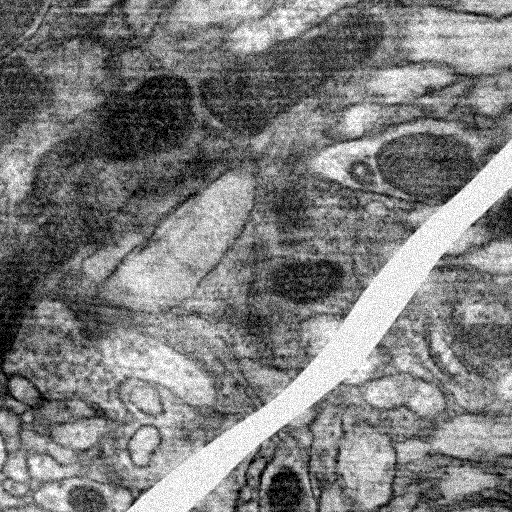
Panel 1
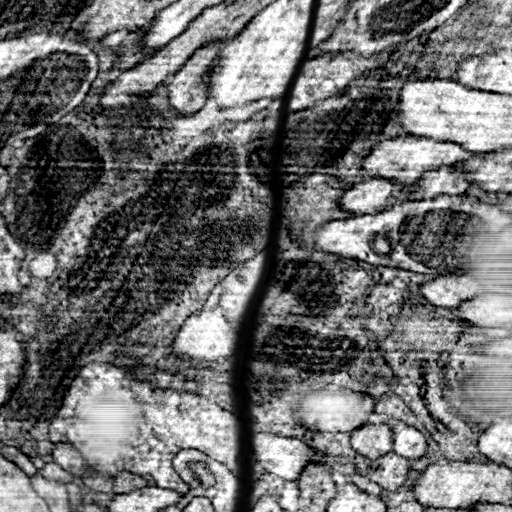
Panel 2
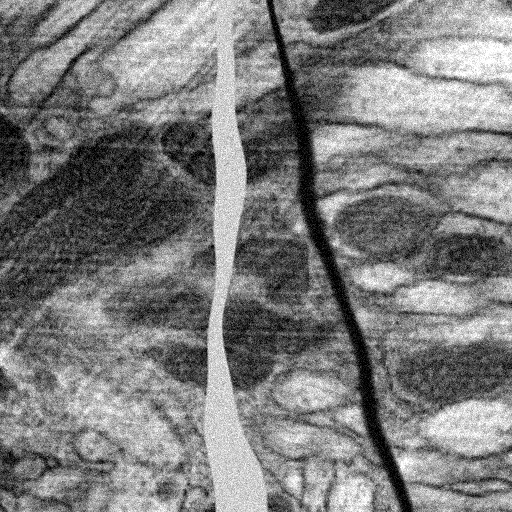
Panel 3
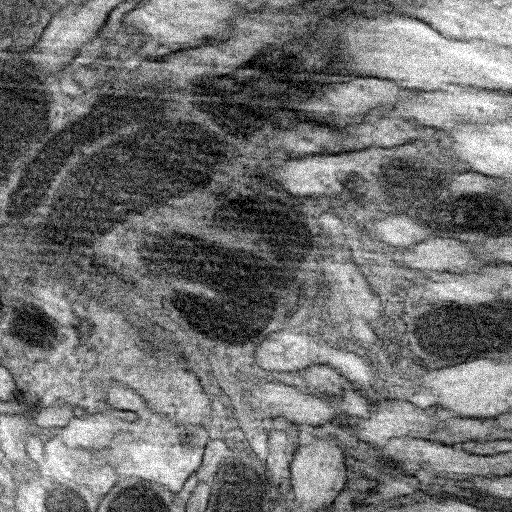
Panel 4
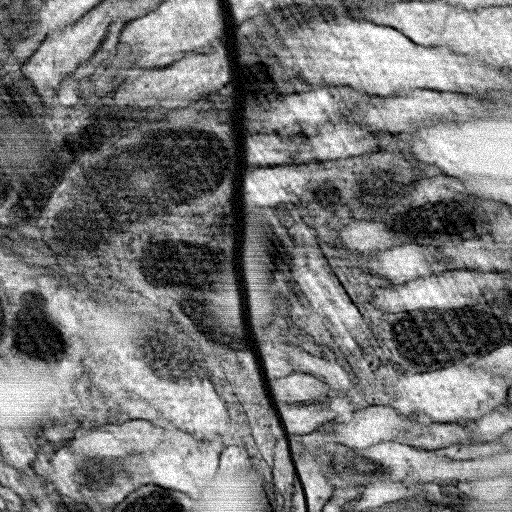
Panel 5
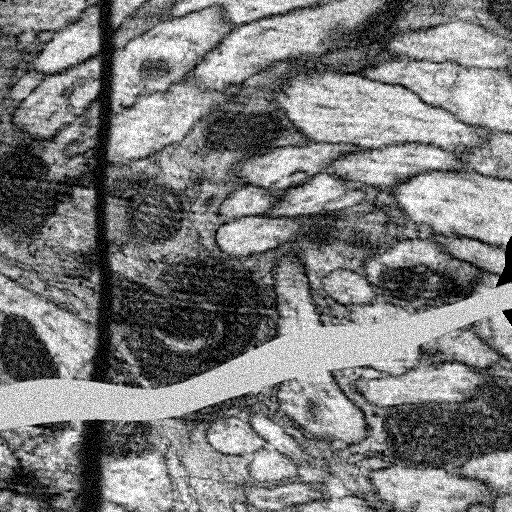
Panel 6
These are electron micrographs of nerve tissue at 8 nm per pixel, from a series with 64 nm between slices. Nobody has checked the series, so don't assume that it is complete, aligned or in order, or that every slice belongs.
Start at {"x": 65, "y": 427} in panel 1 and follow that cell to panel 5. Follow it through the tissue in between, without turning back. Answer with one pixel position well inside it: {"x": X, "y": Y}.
{"x": 117, "y": 443}

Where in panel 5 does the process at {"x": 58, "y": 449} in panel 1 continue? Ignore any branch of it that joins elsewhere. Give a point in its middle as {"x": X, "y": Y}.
{"x": 79, "y": 476}

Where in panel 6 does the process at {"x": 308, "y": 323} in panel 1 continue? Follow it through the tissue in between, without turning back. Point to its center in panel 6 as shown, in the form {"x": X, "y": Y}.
{"x": 232, "y": 437}

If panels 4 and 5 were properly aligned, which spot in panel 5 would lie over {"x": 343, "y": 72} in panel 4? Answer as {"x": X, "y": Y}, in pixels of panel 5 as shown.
{"x": 313, "y": 81}

